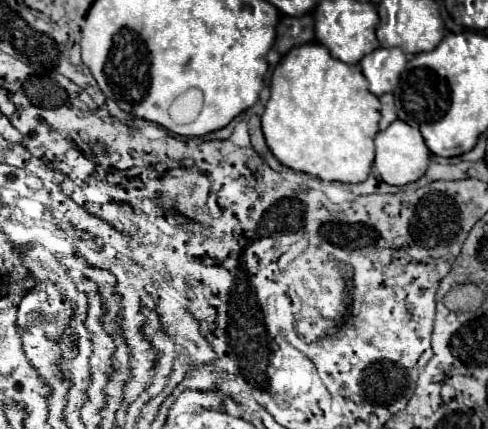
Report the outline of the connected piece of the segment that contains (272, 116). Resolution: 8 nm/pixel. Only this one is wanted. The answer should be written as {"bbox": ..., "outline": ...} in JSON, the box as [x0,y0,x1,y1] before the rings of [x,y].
{"bbox":[261,43,379,183],"outline":[[[305,43],[293,47],[275,67],[271,77],[271,97],[261,117],[261,127],[267,147],[283,165],[325,181],[361,183],[367,179],[375,159],[373,139],[379,131],[379,107],[379,99],[367,89],[365,77],[357,65],[333,59],[329,49],[319,43]]]}

